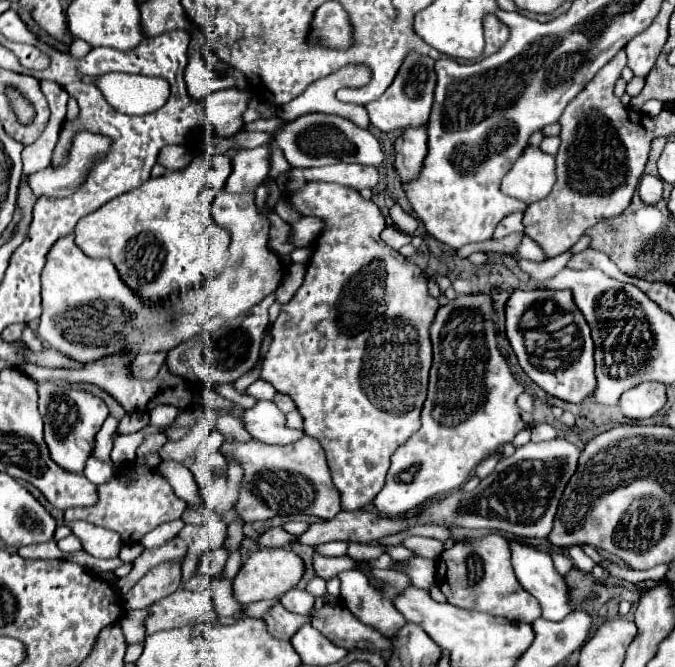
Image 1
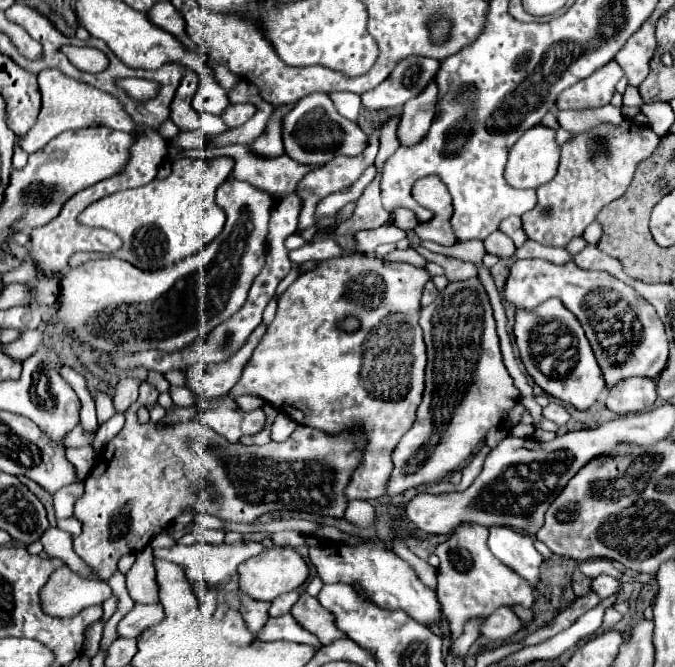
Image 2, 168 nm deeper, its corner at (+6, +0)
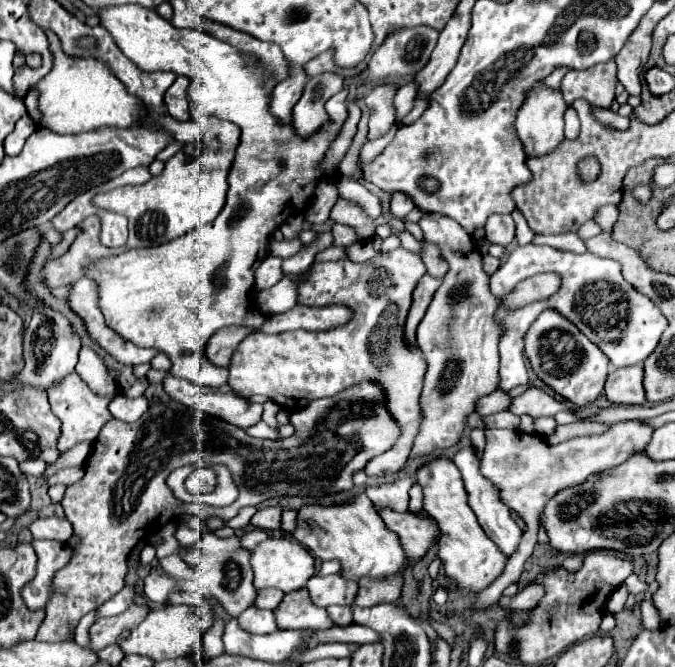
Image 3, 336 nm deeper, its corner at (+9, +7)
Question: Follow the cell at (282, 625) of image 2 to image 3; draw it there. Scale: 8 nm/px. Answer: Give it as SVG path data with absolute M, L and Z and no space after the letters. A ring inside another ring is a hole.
M256 606L246 608L238 616L238 624L240 624L240 628L250 630L250 634L270 634L270 632L278 630L274 614L270 610L260 610Z

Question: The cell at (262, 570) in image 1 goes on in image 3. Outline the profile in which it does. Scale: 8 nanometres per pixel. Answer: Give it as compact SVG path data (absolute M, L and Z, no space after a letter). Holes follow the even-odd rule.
M268 538L256 550L252 550L250 562L252 562L252 570L254 570L254 586L258 590L274 586L288 594L288 592L304 588L306 582L310 580L310 576L316 572L314 558L310 556L310 552L306 548L302 548L298 542L286 540L286 538Z

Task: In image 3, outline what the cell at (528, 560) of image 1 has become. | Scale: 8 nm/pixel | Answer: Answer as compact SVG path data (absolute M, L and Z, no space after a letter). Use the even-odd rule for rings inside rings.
M470 444L470 446L462 448L462 450L458 450L452 460L454 460L454 464L458 466L458 470L462 472L464 486L466 486L466 492L468 492L468 504L470 504L470 508L474 510L474 514L478 516L480 526L482 526L484 532L494 540L494 544L496 544L506 556L510 556L510 554L516 550L518 542L520 542L522 530L520 530L518 524L514 522L512 514L510 514L510 508L502 502L502 498L500 498L500 494L498 494L498 488L496 488L490 480L486 480L486 478L482 476L482 472L480 472L480 458L476 456L474 446Z

